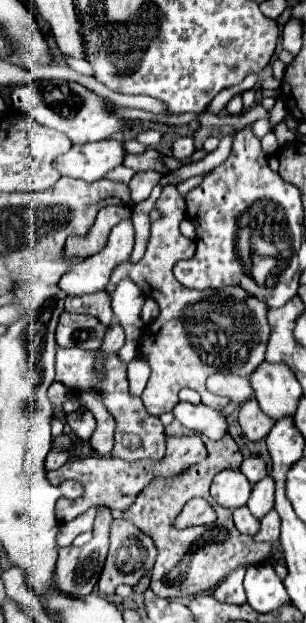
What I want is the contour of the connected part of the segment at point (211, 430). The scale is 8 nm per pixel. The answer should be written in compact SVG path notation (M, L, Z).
M179 401L173 409L173 415L189 431L193 431L197 435L205 435L209 439L221 439L221 435L225 435L225 431L227 431L225 417L221 417L219 411L215 411L207 405L191 405L191 403Z

